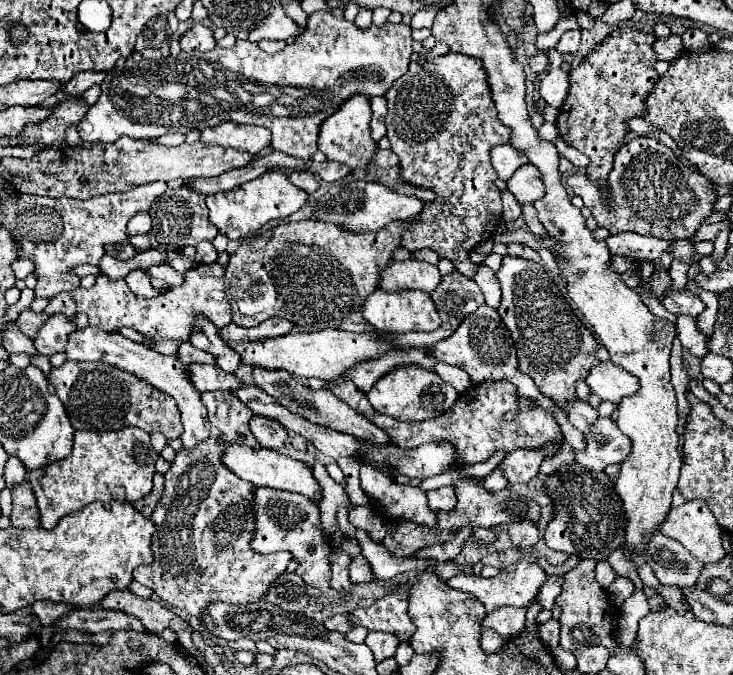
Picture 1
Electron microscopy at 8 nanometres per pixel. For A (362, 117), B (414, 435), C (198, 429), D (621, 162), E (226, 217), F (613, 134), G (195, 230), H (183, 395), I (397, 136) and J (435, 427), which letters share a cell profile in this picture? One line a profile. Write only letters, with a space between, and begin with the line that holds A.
A
B J
C H
D
E
F
G
I

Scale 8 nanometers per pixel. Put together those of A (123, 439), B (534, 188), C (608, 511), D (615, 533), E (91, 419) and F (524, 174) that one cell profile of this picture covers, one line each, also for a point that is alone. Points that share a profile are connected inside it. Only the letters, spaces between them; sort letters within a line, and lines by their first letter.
A
B F
C D
E

